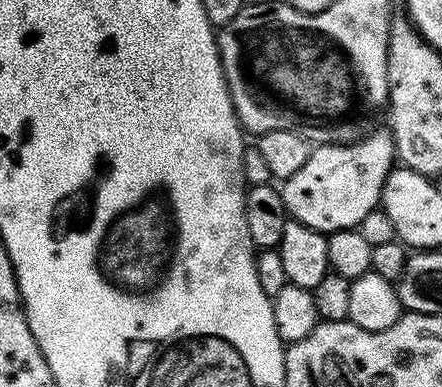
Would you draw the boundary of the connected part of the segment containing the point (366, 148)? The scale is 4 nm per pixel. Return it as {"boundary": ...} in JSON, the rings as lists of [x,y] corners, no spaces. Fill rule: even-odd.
{"boundary":[[[369,132],[358,141],[347,143],[320,143],[313,148],[310,159],[306,159],[306,167],[301,167],[297,173],[290,175],[283,182],[282,192],[291,220],[302,223],[314,231],[330,234],[339,229],[354,229],[360,226],[362,219],[370,215],[380,205],[380,196],[384,183],[394,168],[396,148],[392,146],[391,132]]]}

